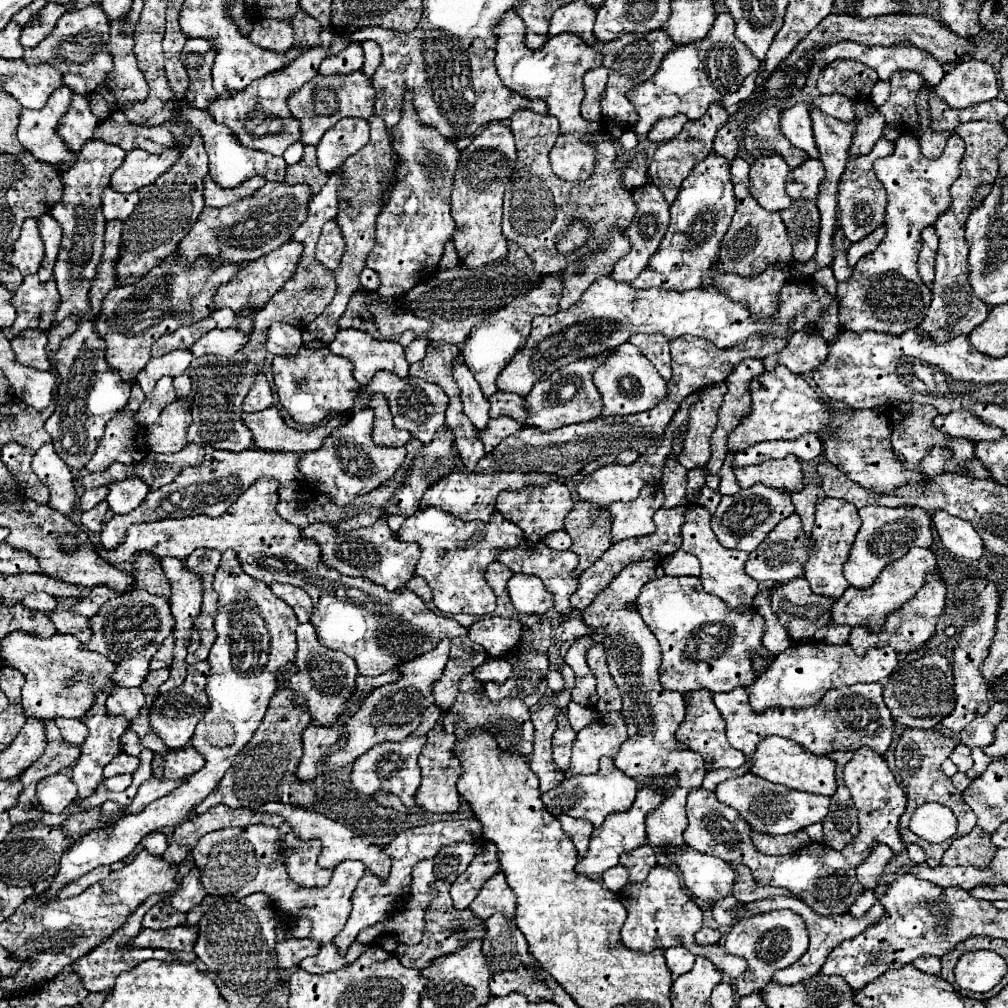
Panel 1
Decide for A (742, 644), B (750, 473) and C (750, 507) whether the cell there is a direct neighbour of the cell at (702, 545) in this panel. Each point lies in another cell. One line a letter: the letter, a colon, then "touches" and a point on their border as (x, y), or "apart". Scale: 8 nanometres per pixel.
A: touches (721, 598)
B: apart
C: touches (719, 541)

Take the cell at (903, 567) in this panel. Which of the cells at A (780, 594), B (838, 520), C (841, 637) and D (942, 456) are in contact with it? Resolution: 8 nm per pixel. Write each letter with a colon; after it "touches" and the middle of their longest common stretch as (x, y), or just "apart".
A: touches (832, 609)
B: touches (842, 593)
C: touches (841, 623)
D: apart

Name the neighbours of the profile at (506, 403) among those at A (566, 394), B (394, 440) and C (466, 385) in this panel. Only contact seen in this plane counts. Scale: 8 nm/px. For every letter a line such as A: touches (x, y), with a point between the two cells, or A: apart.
A: touches (526, 411)
B: apart
C: touches (489, 408)

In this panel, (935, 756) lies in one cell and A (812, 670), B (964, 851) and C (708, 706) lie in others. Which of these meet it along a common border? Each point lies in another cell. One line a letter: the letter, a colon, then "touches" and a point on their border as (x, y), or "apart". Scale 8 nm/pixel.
A: apart
B: touches (952, 841)
C: apart

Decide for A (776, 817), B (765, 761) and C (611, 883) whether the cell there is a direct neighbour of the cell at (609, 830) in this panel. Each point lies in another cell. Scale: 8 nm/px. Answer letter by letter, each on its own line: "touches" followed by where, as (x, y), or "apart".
A: apart
B: apart
C: touches (609, 868)

